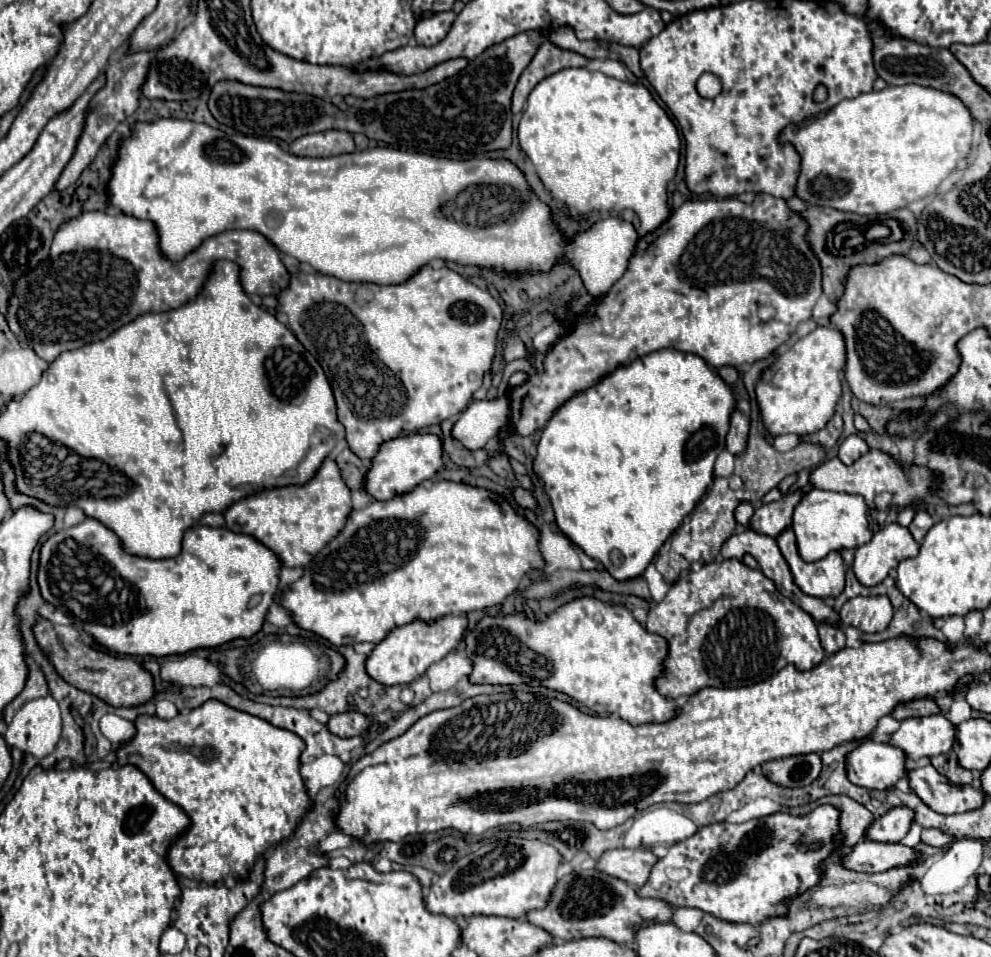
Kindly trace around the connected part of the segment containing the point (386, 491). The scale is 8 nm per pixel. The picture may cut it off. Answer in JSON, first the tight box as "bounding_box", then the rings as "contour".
{"bounding_box":[366,433,444,501],"contour":[[[412,433],[386,441],[382,443],[378,455],[372,459],[372,467],[366,475],[366,491],[378,501],[410,493],[416,485],[434,477],[444,467],[442,455],[444,455],[442,441],[438,435],[432,433]]]}

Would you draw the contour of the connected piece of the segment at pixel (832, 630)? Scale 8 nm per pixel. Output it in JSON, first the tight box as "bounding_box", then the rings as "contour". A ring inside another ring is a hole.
{"bounding_box":[818,623,846,655],"contour":[[[820,623],[818,625],[818,633],[820,633],[820,641],[822,641],[822,647],[828,655],[840,651],[846,647],[846,635],[842,629],[836,629],[836,627],[830,627],[828,623]]]}

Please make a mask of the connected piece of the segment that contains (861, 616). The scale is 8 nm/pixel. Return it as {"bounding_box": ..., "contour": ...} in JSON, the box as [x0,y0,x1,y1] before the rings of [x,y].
{"bounding_box":[840,597,894,633],"contour":[[[854,597],[844,603],[840,609],[840,621],[842,625],[856,627],[864,633],[878,633],[888,627],[892,621],[894,609],[890,605],[890,599],[880,597]]]}

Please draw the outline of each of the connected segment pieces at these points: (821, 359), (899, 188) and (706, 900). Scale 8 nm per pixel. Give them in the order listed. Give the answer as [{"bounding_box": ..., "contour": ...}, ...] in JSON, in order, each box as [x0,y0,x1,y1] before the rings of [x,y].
[{"bounding_box":[756,327,844,437],"contour":[[[816,327],[810,335],[798,339],[790,351],[782,353],[774,365],[762,373],[756,387],[760,413],[770,435],[796,433],[802,437],[826,427],[842,395],[840,373],[844,365],[844,335],[834,327]]]},{"bounding_box":[782,85,974,215],"contour":[[[890,85],[882,91],[844,99],[820,117],[786,127],[782,141],[792,143],[802,157],[796,195],[808,205],[834,207],[860,215],[882,215],[936,193],[940,183],[970,155],[972,131],[974,117],[956,95],[922,85]]]},{"bounding_box":[638,805,842,923],"contour":[[[820,805],[806,815],[790,815],[788,811],[780,811],[770,817],[750,819],[740,825],[732,823],[714,823],[702,827],[696,835],[688,837],[670,847],[668,855],[662,857],[644,887],[640,887],[638,895],[656,897],[668,901],[674,907],[696,907],[718,919],[732,923],[764,923],[772,917],[788,915],[788,901],[800,895],[800,875],[808,873],[808,887],[814,887],[824,877],[822,863],[830,859],[834,851],[842,845],[840,835],[840,811],[832,805]]]}]

